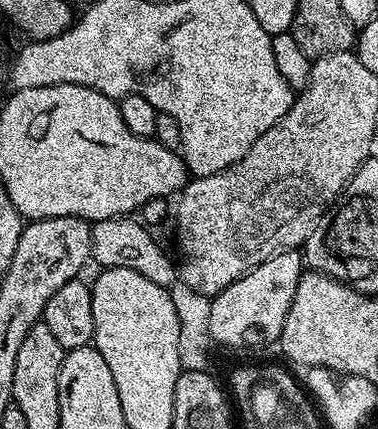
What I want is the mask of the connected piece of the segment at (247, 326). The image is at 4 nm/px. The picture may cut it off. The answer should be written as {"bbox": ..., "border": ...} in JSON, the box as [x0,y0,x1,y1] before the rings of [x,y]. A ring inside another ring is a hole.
{"bbox":[209,256,305,350],"border":[[[276,256],[263,262],[251,273],[241,276],[227,290],[217,295],[217,300],[212,301],[209,312],[209,332],[212,343],[228,346],[231,350],[255,350],[258,346],[267,346],[278,343],[279,334],[285,324],[285,316],[289,316],[289,308],[293,304],[293,296],[297,292],[297,284],[305,273],[305,262],[302,257]]]}

